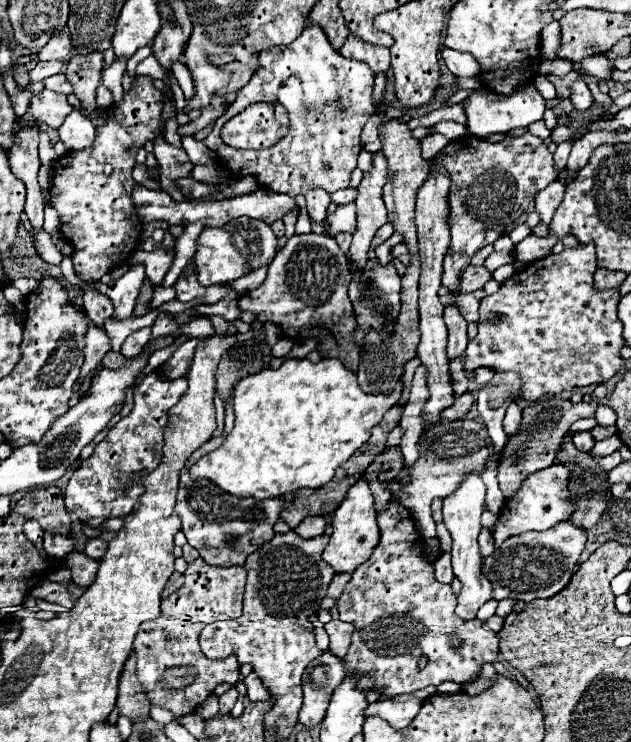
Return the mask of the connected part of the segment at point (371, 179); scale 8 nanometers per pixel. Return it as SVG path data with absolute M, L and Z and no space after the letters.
M380 152L374 154L374 168L364 174L360 186L358 186L358 198L356 198L356 208L358 208L358 222L356 230L352 236L352 244L348 250L350 264L356 268L360 274L364 266L368 264L368 250L372 244L372 238L376 230L386 224L386 208L382 202L382 186L388 180L386 172L386 160L380 156Z

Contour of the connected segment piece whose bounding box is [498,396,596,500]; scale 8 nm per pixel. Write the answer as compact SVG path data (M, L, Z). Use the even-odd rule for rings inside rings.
M550 396L550 398L538 400L532 406L524 408L520 430L516 434L508 436L508 442L500 452L498 482L500 482L500 490L502 490L504 498L510 500L518 492L518 488L522 486L522 482L526 480L528 474L552 466L564 434L570 430L570 426L576 420L594 416L594 410L596 410L596 402L592 402L592 404L586 404L586 402L572 404L568 398L560 398L560 396Z

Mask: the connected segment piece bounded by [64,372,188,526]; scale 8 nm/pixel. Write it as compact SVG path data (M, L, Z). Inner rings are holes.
M156 372L144 376L144 380L134 388L134 408L126 418L122 418L102 442L96 444L94 454L82 462L82 466L72 474L64 500L66 510L74 514L78 520L88 522L90 526L100 526L106 518L122 518L132 512L140 492L140 484L136 488L124 492L124 482L132 472L140 472L140 468L156 468L160 462L160 452L164 446L164 424L168 418L168 410L176 400L186 392L186 380L164 380L156 376Z

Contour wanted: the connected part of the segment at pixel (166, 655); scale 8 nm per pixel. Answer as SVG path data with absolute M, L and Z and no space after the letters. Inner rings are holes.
M202 558L188 564L184 584L162 600L160 618L142 624L134 640L134 652L138 658L136 676L150 704L170 710L180 718L194 712L220 682L236 684L240 678L236 658L206 658L198 646L198 636L206 624L238 618L242 614L244 584L246 570L242 566L216 568L206 564Z

